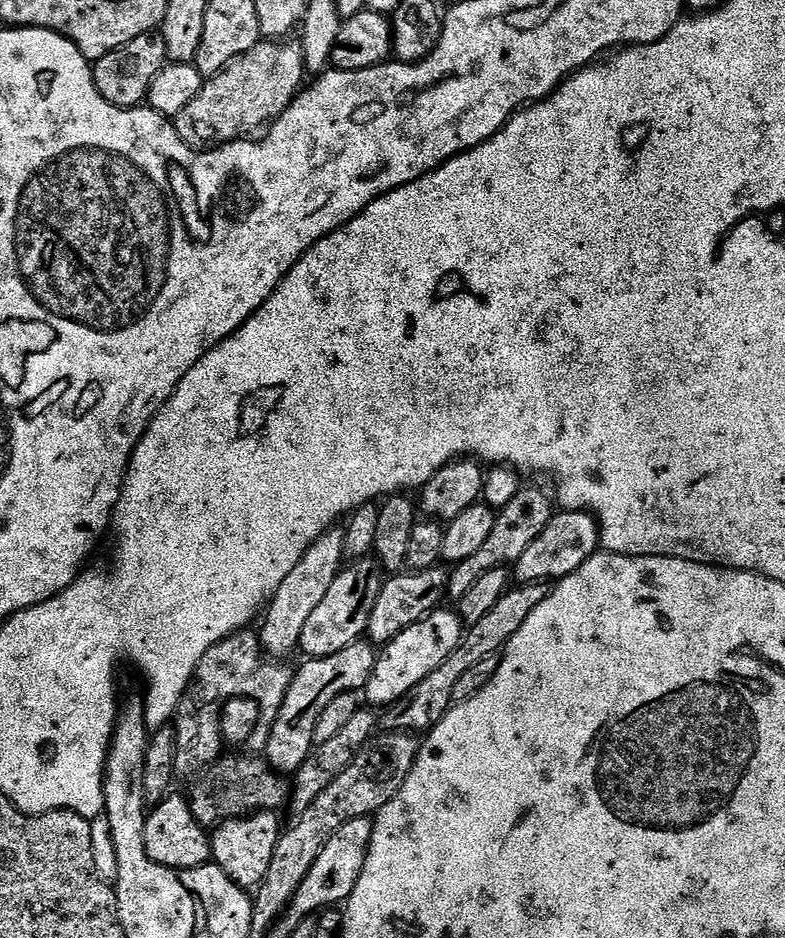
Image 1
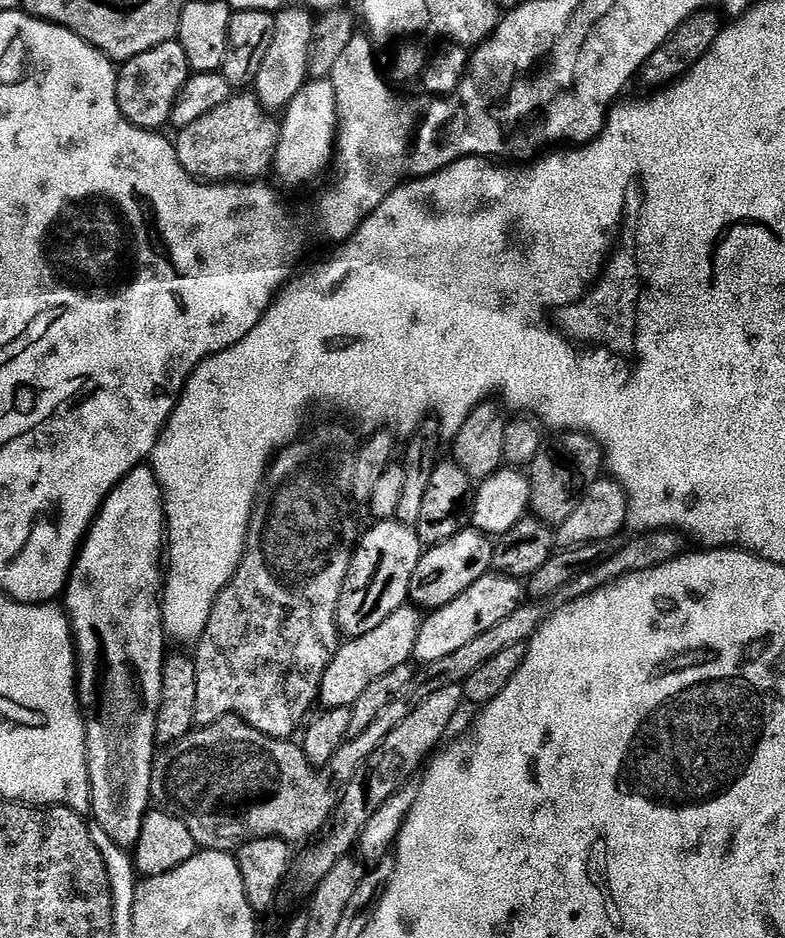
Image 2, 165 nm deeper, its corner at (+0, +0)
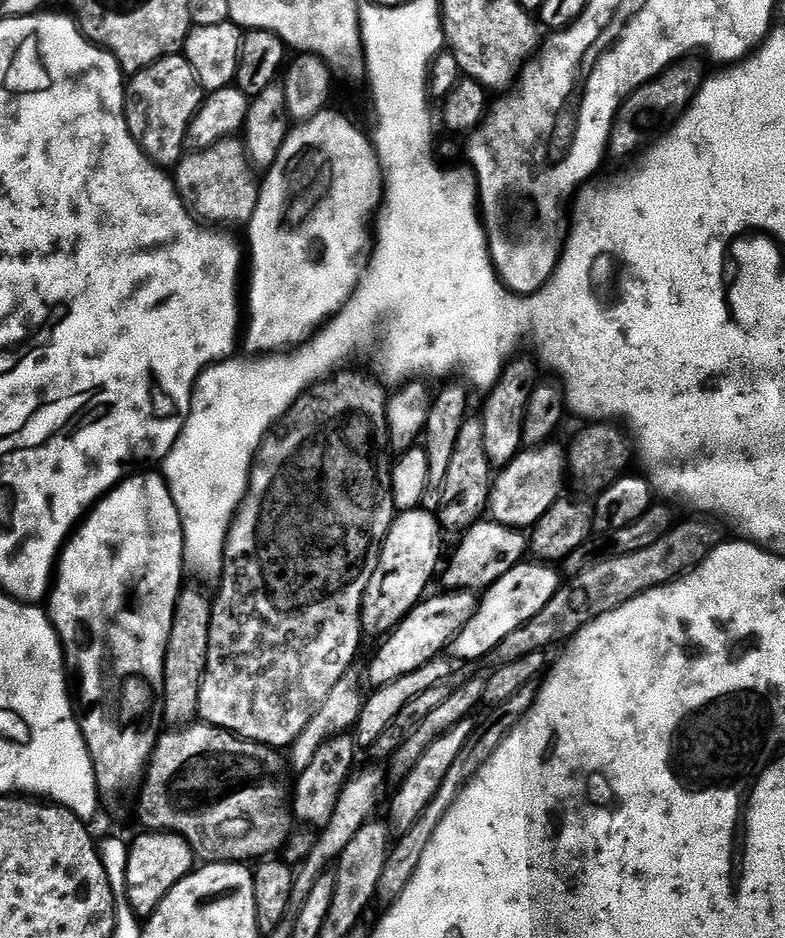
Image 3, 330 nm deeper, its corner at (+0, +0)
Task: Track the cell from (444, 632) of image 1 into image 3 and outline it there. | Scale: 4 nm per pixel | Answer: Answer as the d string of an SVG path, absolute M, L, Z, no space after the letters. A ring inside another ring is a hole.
M521 562L515 564L502 578L483 589L479 597L474 614L466 626L452 640L450 652L453 652L460 660L480 660L488 656L492 651L499 649L514 630L518 630L526 622L530 622L554 598L554 594L560 589L562 576L555 572L553 565L548 562L536 562L528 564Z

